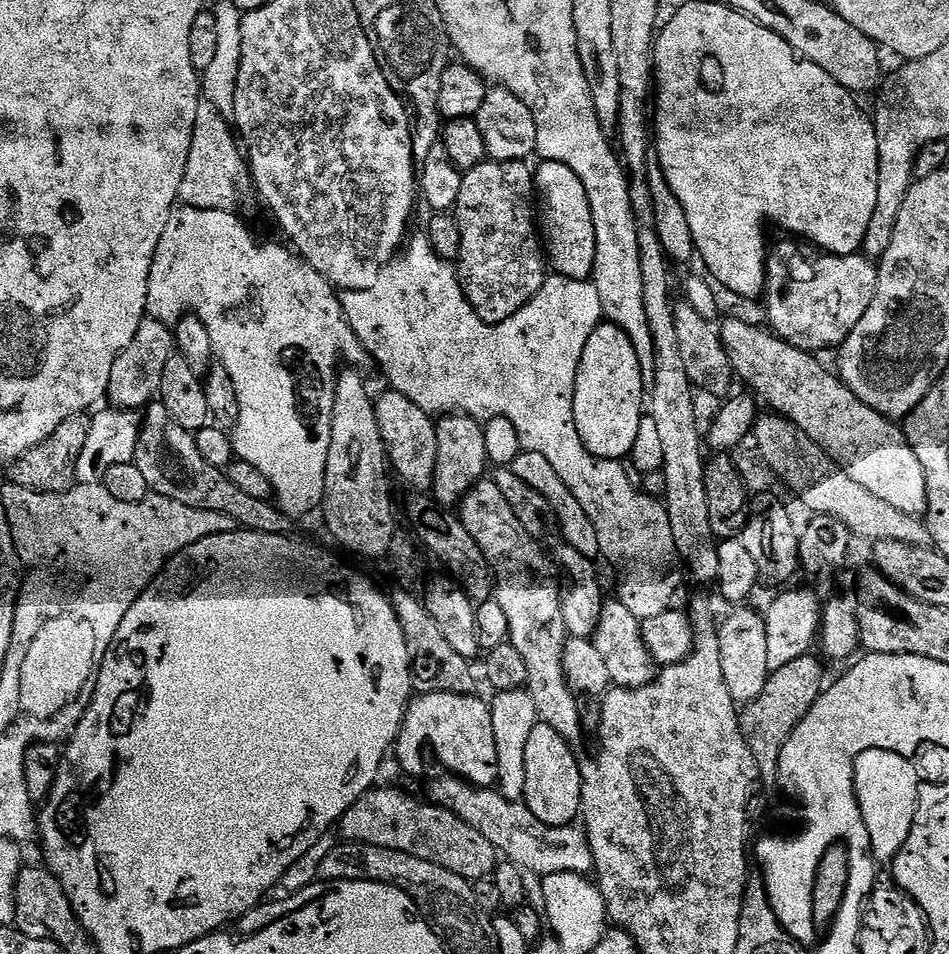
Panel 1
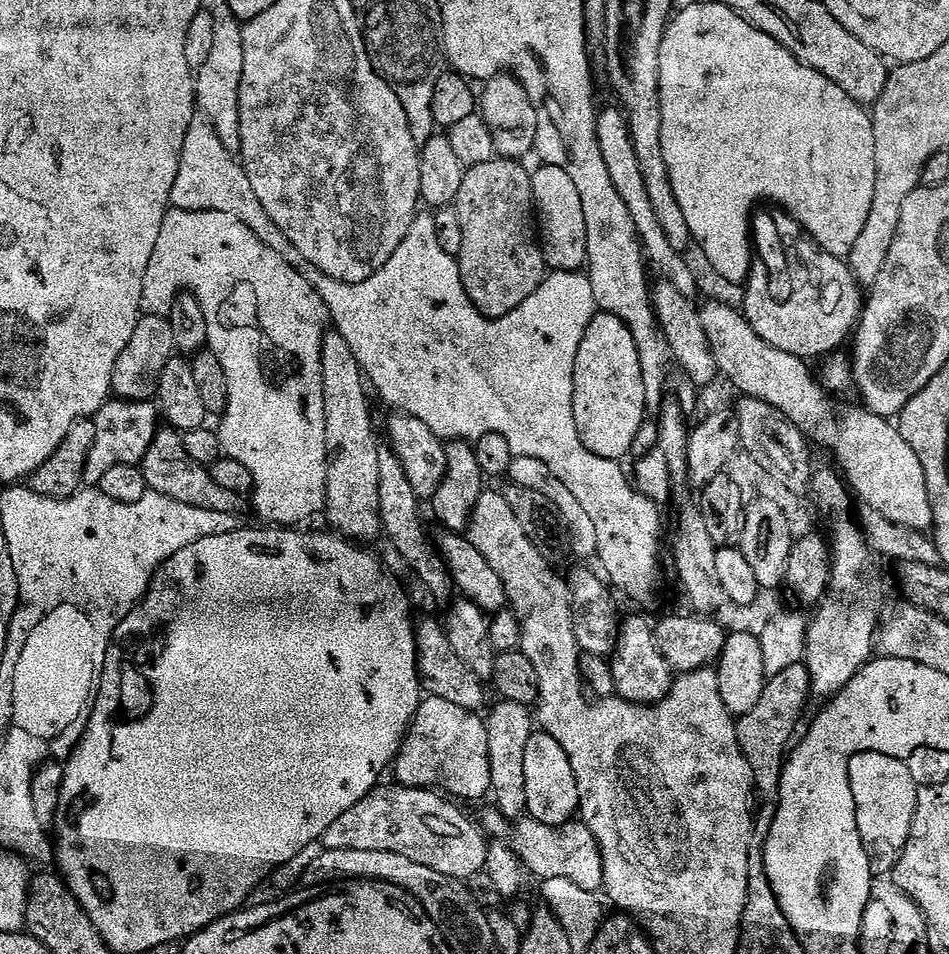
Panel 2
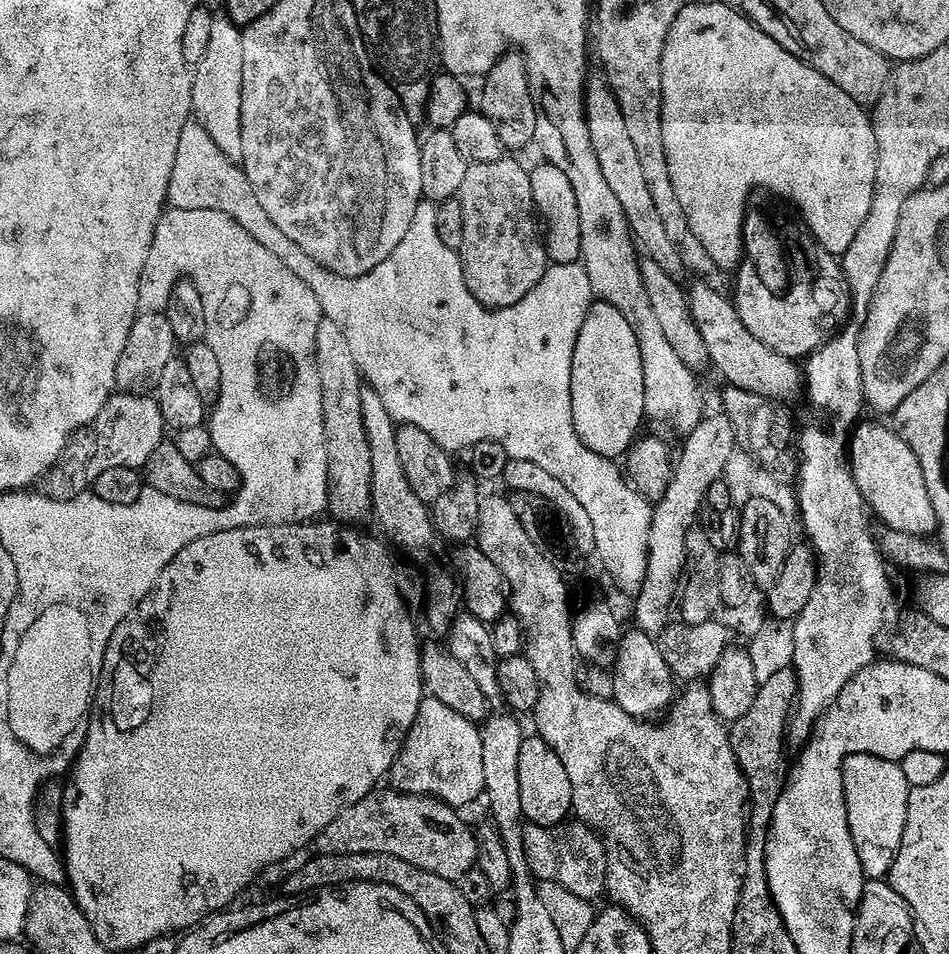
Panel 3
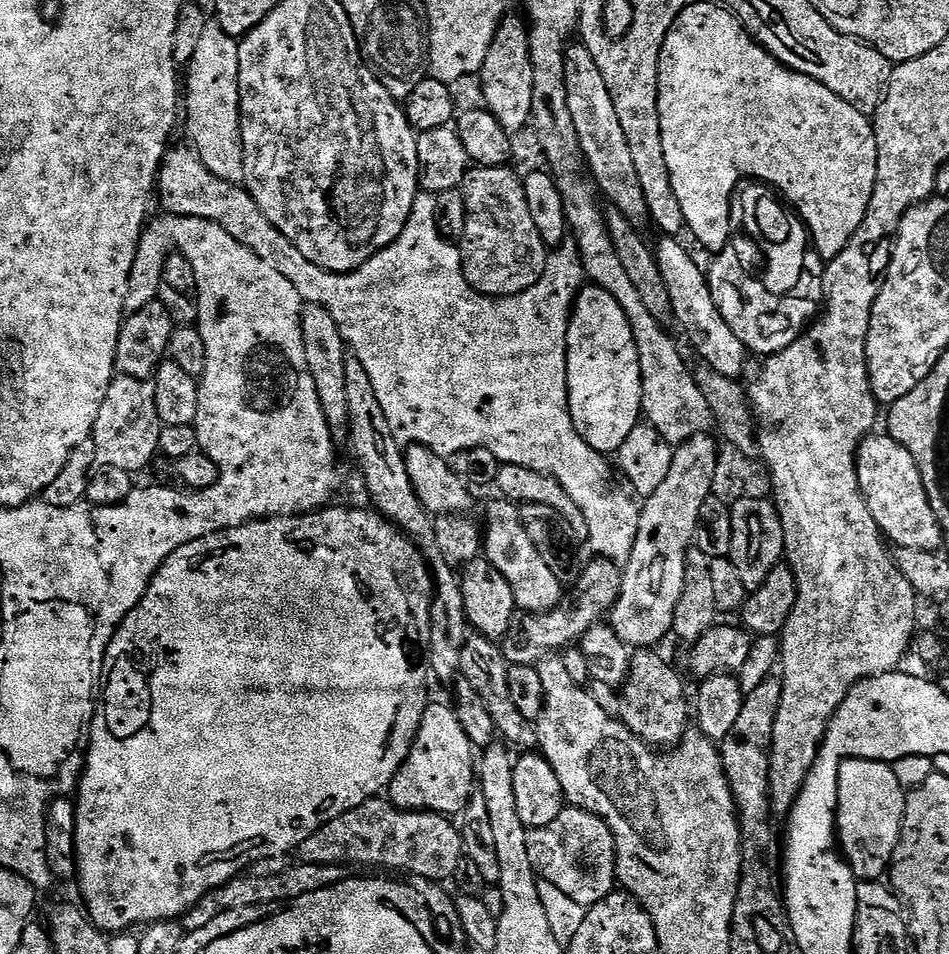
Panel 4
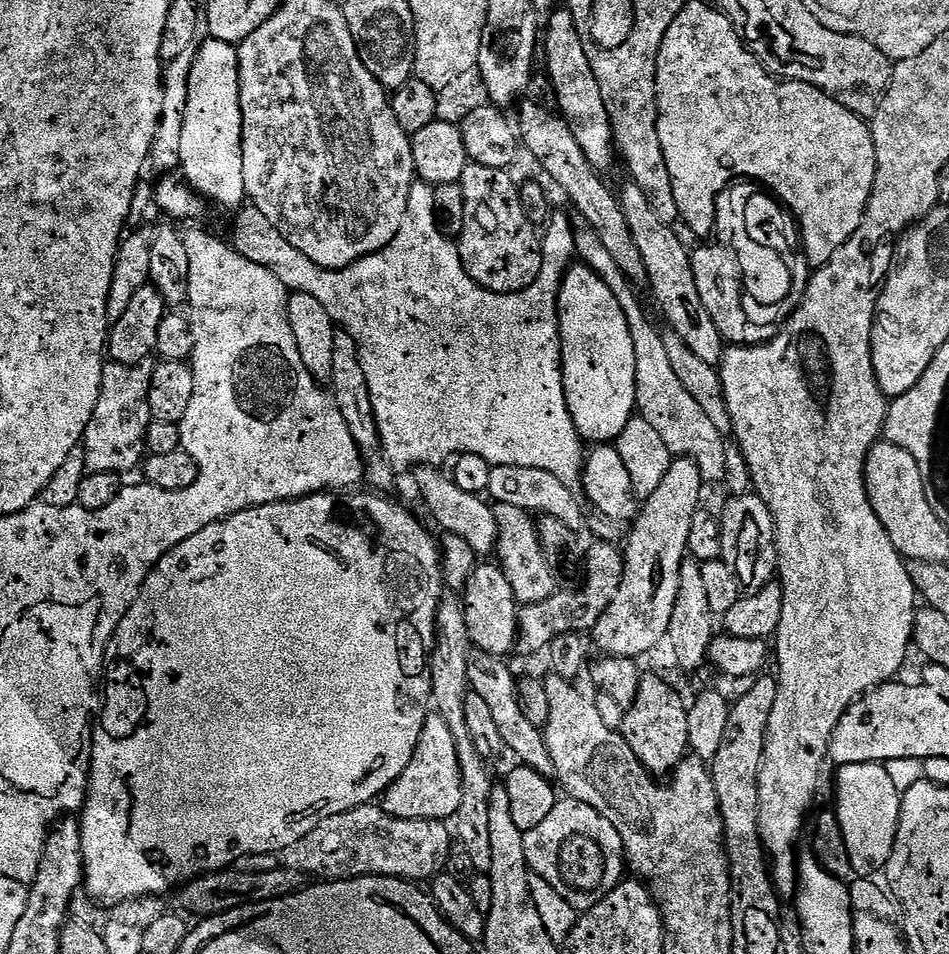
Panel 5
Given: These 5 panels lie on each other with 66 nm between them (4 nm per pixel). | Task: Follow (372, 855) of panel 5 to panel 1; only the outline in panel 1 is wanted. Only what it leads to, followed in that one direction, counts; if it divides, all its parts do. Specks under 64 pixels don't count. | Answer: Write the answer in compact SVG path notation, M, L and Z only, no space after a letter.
M373 787L371 792L358 798L358 802L354 802L346 814L342 814L338 825L341 841L402 850L402 854L434 862L434 866L442 866L469 882L484 880L487 876L489 879L495 873L497 850L490 842L486 842L486 838L482 838L478 830L474 830L474 826L462 822L434 803L415 800L396 788L380 787Z

